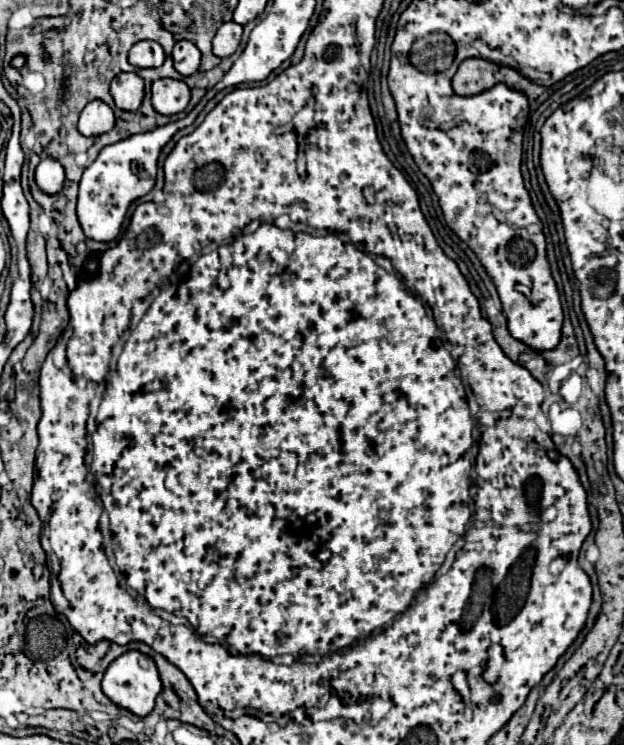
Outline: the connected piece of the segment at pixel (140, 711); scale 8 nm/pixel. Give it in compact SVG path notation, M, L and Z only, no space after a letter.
M128 650L122 656L118 656L114 662L110 662L102 678L102 692L110 700L114 700L114 704L134 712L136 716L148 716L152 712L154 700L160 694L160 690L162 690L162 682L154 660L138 650Z

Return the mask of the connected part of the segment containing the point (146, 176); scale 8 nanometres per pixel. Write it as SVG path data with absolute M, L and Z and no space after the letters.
M196 106L184 120L158 126L152 132L144 132L138 136L130 136L126 140L120 140L118 144L110 144L102 148L98 158L84 170L80 180L80 192L78 192L78 222L84 230L84 236L96 242L112 242L122 228L124 216L130 208L130 204L146 196L154 184L156 184L156 172L158 172L158 156L162 148L170 142L170 138L182 128L196 120L204 106Z

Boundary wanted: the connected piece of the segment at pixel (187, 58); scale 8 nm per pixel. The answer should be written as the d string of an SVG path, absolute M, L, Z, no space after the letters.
M188 40L176 42L172 58L174 58L174 68L182 76L194 74L198 70L198 66L200 66L200 50L192 42L188 42Z

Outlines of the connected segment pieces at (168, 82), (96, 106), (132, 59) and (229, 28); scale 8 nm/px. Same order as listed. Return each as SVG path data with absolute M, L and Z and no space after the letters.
M160 78L152 84L152 104L156 112L172 116L182 112L190 102L190 88L182 80Z
M92 100L80 112L78 130L84 136L100 136L114 128L114 112L102 100Z
M139 41L130 48L128 62L136 68L160 67L166 58L163 48L155 41Z
M224 22L214 36L214 54L218 58L234 54L240 46L240 38L242 38L242 26L236 22Z

